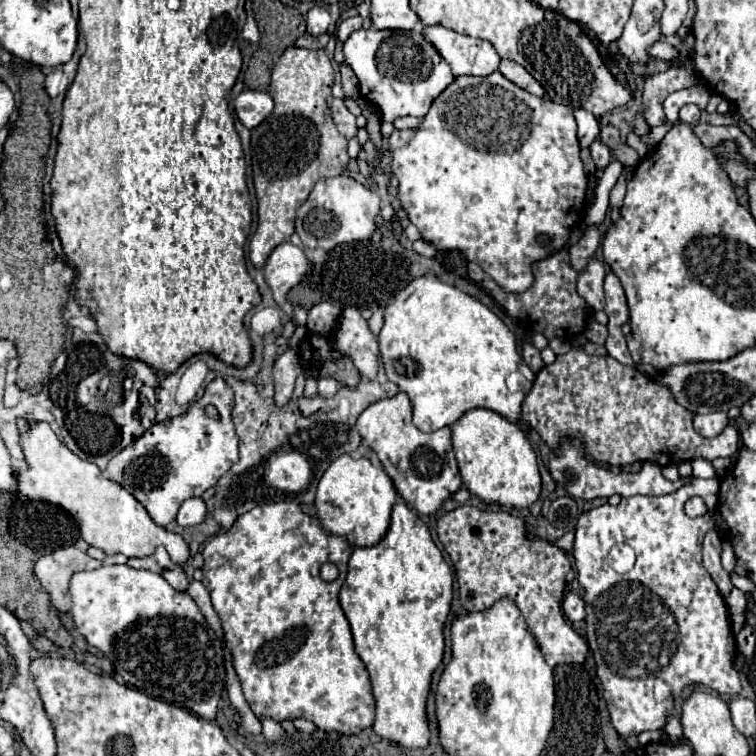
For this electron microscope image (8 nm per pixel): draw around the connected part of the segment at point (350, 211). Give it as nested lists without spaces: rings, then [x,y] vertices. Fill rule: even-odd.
[[[339,175],[321,179],[311,191],[309,199],[297,211],[297,235],[307,249],[333,249],[339,243],[365,241],[375,231],[375,217],[379,215],[379,195],[351,177]]]

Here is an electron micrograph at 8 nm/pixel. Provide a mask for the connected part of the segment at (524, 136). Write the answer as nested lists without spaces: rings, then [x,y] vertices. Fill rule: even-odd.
[[[499,71],[491,73],[489,77],[457,77],[431,105],[429,113],[425,115],[423,123],[419,129],[395,129],[389,137],[389,151],[391,151],[391,171],[393,177],[399,181],[399,201],[401,207],[407,211],[411,223],[421,231],[423,239],[433,243],[435,249],[439,251],[451,251],[457,249],[465,253],[467,261],[473,261],[481,265],[481,269],[491,275],[505,291],[509,293],[521,293],[531,287],[533,283],[533,273],[531,265],[539,259],[545,259],[551,255],[551,251],[563,249],[565,241],[569,239],[571,227],[577,223],[579,213],[583,209],[583,199],[585,199],[585,187],[587,187],[587,177],[583,171],[583,163],[579,159],[579,143],[577,143],[577,123],[573,117],[573,109],[567,105],[553,103],[543,97],[535,97],[527,93],[525,89],[517,87],[509,79],[505,79]],[[539,235],[547,235],[545,245],[539,243]]]

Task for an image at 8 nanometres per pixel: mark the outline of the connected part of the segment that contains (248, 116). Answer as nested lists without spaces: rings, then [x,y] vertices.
[[[245,89],[233,101],[233,107],[235,107],[235,113],[237,113],[239,121],[247,129],[253,129],[273,111],[273,99],[267,93],[263,93],[263,91]]]

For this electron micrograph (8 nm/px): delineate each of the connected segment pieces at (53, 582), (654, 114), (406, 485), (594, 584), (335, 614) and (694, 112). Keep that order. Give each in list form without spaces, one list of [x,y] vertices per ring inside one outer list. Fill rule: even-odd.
[[[61,547],[49,555],[43,555],[35,563],[35,577],[39,579],[41,587],[49,593],[51,605],[59,613],[67,613],[71,609],[69,597],[69,579],[77,571],[91,571],[101,567],[103,563],[91,559],[87,553],[75,547]]]
[[[671,67],[663,73],[653,73],[645,79],[643,87],[643,105],[645,105],[645,121],[651,127],[665,125],[663,101],[669,93],[695,85],[695,73],[687,71],[687,67]]]
[[[405,393],[369,405],[359,415],[357,429],[363,441],[377,453],[383,469],[393,479],[397,493],[419,515],[437,513],[443,507],[443,503],[461,489],[463,481],[453,455],[451,429],[443,427],[433,433],[419,431],[413,425],[411,401]]]
[[[693,477],[693,483],[681,487],[677,493],[661,497],[623,497],[617,507],[605,503],[597,509],[591,509],[589,513],[583,513],[577,521],[573,557],[579,585],[585,591],[583,599],[587,609],[587,643],[597,663],[597,677],[605,689],[611,723],[621,737],[665,727],[665,717],[669,711],[665,703],[655,701],[653,685],[657,679],[669,683],[671,687],[677,687],[681,681],[685,687],[703,685],[717,693],[737,695],[741,691],[739,673],[731,665],[735,639],[731,633],[727,605],[719,595],[717,585],[701,565],[701,543],[705,533],[713,529],[715,523],[709,513],[691,519],[683,511],[683,503],[689,497],[705,497],[709,493],[719,493],[719,479]],[[617,543],[627,543],[635,549],[637,563],[629,573],[615,573],[613,567],[607,565],[607,553]]]
[[[293,501],[259,505],[241,515],[229,531],[215,535],[205,545],[203,585],[207,587],[211,603],[221,619],[245,699],[257,717],[265,715],[275,721],[303,717],[315,723],[321,731],[337,731],[345,735],[359,733],[373,725],[375,699],[371,695],[369,675],[353,651],[349,621],[337,601],[347,575],[349,553],[353,553],[353,547],[345,537],[321,529],[319,521],[307,515],[301,505]],[[327,561],[339,569],[339,577],[331,583],[319,577],[319,569]],[[285,633],[289,633],[287,641],[275,641],[275,657],[257,657],[263,645],[283,637]]]
[[[685,105],[679,111],[679,119],[687,125],[695,125],[699,121],[699,115],[701,115],[701,109],[697,109],[697,105]]]

